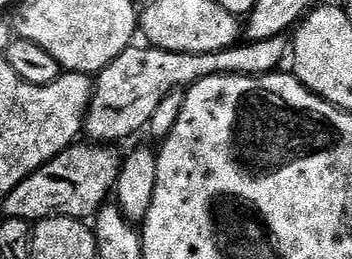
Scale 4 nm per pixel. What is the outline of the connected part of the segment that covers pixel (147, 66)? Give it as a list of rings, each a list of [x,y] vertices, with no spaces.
[[[285,38],[259,39],[257,42],[250,41],[243,45],[229,47],[227,51],[217,51],[216,53],[180,53],[179,51],[161,51],[158,47],[149,45],[131,45],[126,48],[116,61],[99,71],[93,80],[94,96],[90,98],[90,108],[86,110],[86,121],[84,124],[85,134],[95,144],[98,145],[118,145],[121,139],[126,139],[129,135],[134,135],[137,131],[145,132],[152,121],[152,113],[156,113],[156,108],[164,97],[168,97],[173,91],[179,89],[189,89],[193,83],[204,81],[208,77],[217,75],[269,75],[279,70],[278,62],[282,58],[287,58],[288,43]]]

